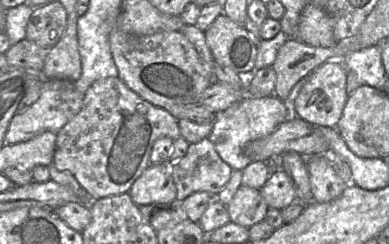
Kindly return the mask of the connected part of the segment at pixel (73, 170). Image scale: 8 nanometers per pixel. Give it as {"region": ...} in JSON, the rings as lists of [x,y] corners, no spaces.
{"region":[[[118,77],[100,79],[84,93],[83,105],[78,114],[56,134],[53,165],[59,171],[70,172],[91,200],[129,194],[133,183],[151,165],[152,147],[161,137],[169,137],[172,140],[181,137],[178,121],[167,110],[141,99]]]}

